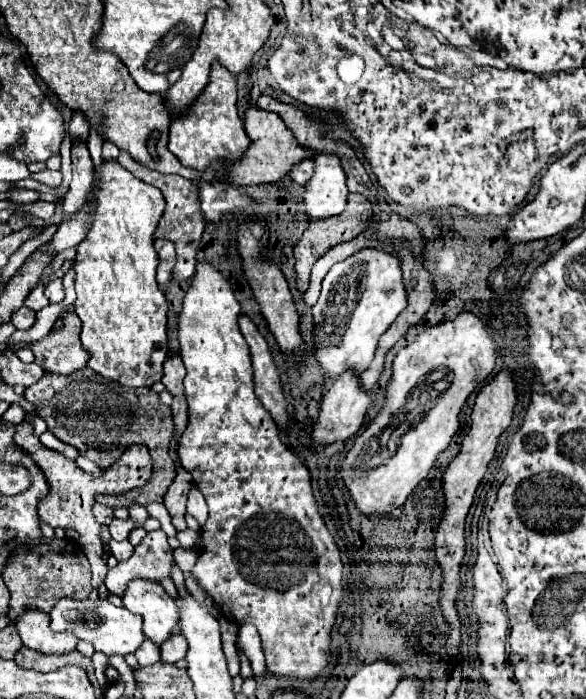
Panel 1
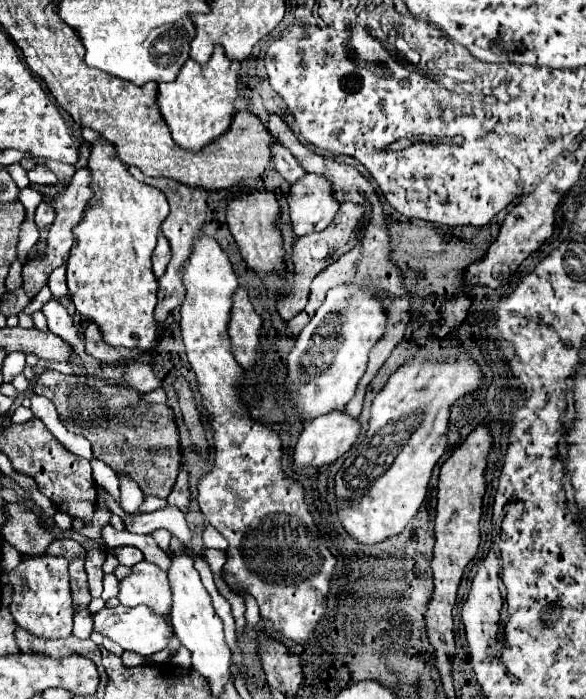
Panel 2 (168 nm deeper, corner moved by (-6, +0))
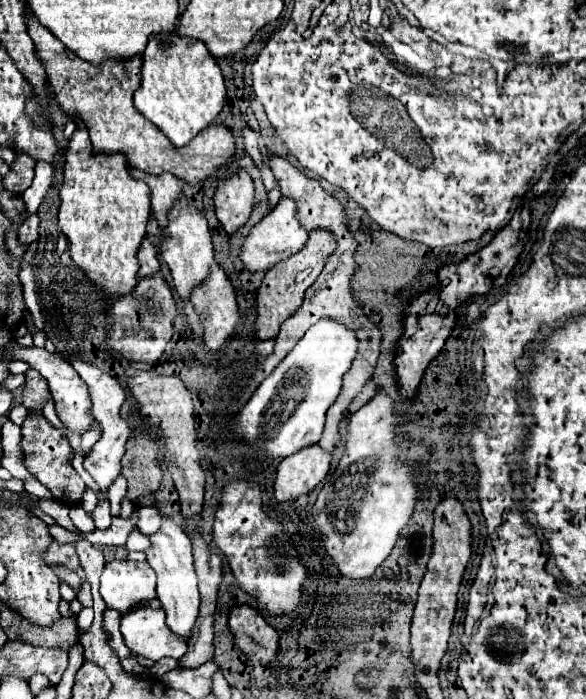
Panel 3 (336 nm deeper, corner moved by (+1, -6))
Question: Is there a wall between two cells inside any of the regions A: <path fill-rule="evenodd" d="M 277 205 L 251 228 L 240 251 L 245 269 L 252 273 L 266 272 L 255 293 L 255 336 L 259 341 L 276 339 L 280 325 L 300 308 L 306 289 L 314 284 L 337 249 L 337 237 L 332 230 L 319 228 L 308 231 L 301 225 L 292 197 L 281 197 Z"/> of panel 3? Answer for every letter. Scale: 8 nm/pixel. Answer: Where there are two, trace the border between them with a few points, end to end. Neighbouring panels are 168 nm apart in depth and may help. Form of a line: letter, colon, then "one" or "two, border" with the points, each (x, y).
A: two, border (309, 231), (308, 239), (300, 249), (278, 261), (265, 271)

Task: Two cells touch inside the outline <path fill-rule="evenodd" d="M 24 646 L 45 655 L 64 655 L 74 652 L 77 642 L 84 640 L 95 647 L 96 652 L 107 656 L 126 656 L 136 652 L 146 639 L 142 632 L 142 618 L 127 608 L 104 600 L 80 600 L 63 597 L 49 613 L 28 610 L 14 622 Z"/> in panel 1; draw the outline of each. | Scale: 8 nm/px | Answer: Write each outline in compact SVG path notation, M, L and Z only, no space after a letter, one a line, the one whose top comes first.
M63 597L49 612L51 630L57 633L71 632L78 640L84 640L95 647L96 652L107 656L126 656L136 652L146 639L142 632L142 618L127 608L104 600L80 600Z
M28 610L14 622L24 646L45 655L64 655L77 648L77 636L51 630L49 613Z

